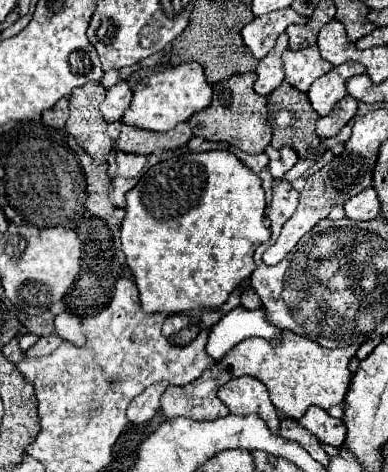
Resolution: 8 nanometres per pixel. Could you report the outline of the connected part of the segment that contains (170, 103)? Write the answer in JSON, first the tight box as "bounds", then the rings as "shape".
{"bounds":[121,63,211,131],"shape":[[[183,63],[179,67],[155,73],[137,83],[133,91],[133,101],[129,109],[123,113],[121,123],[147,131],[171,131],[177,123],[187,121],[193,113],[205,109],[209,103],[211,103],[211,85],[203,75],[201,65]]]}

